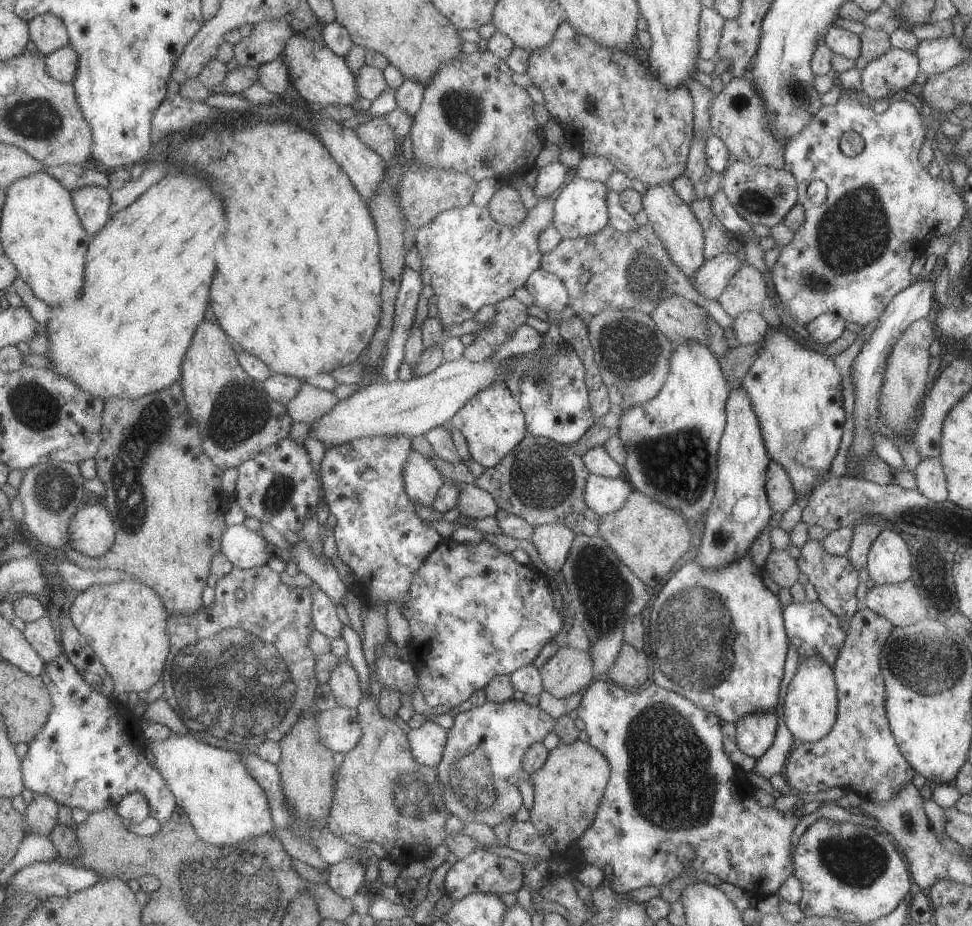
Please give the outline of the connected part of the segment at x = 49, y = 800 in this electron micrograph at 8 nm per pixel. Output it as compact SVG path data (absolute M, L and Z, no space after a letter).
M36 793L25 815L30 833L49 837L59 822L59 803L53 797Z

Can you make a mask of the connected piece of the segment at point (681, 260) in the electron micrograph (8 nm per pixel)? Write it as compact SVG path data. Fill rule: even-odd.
M661 183L647 187L641 195L642 210L655 235L662 242L670 259L692 279L693 273L703 264L704 236L701 225L697 222L688 204L683 202L670 183Z

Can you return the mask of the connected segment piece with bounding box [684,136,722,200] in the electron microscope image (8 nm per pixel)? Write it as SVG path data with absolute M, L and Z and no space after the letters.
M693 136L684 174L693 185L695 199L708 199L722 187L722 173L717 174L706 165L704 138Z

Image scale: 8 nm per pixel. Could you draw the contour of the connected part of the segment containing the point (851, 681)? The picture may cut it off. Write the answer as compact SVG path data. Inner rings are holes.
M865 608L855 611L849 620L843 644L832 666L838 700L835 724L819 740L810 743L800 742L793 747L787 757L782 776L790 788L799 793L814 793L838 786L846 792L856 793L861 799L881 802L897 794L899 788L912 779L914 773L891 734L884 707L884 682L878 665L881 645L888 638L893 626L884 616Z

